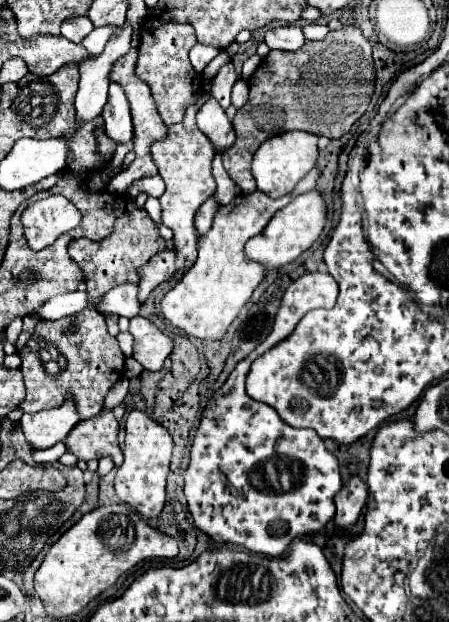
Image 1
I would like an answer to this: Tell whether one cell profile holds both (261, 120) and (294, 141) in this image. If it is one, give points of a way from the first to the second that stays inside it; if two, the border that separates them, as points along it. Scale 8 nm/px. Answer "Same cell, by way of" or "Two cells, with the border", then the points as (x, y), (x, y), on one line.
Two cells, with the border (256, 150), (268, 138), (279, 136), (284, 134), (284, 132), (299, 130), (310, 132), (310, 134), (319, 137)

